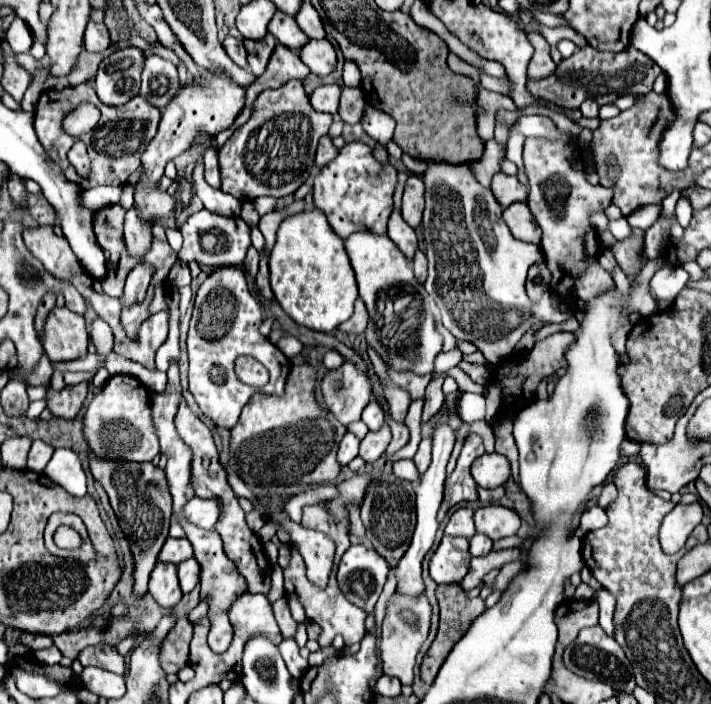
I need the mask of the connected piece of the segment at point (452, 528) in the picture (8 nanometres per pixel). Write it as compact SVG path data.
M459 508L447 522L445 526L445 534L447 536L463 536L463 538L471 538L475 534L475 526L473 526L473 508Z

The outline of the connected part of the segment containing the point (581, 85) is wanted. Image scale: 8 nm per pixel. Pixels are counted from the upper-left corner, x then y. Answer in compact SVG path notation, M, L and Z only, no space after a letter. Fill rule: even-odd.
M593 46L577 48L577 52L571 58L561 60L557 66L555 74L551 74L545 80L529 80L527 90L541 100L547 100L551 104L577 110L583 100L595 98L599 104L613 104L619 96L625 94L645 94L651 92L655 78L661 74L661 68L643 52L635 50L633 46L625 48L623 52L609 54L609 52L599 52Z

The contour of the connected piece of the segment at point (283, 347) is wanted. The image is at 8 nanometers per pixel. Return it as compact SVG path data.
M286 335L281 338L281 340L277 342L277 347L282 352L285 352L287 358L293 358L293 356L297 356L297 354L303 350L303 344L296 337L291 335Z

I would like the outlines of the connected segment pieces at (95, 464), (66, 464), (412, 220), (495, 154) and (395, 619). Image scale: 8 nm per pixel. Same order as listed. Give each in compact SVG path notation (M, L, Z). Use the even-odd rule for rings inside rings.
M89 454L91 462L91 474L101 486L105 488L111 508L119 520L119 526L127 540L131 542L131 554L135 562L135 584L133 594L141 600L147 594L147 580L151 570L155 568L157 556L161 552L161 546L167 538L169 530L169 518L171 518L171 494L165 480L165 472L159 466L153 466L151 462L111 462L101 460L95 454Z
M57 448L53 458L43 470L57 486L65 488L73 496L85 496L87 484L85 484L85 472L81 468L79 456L69 448Z
M409 174L407 184L405 184L405 192L403 192L403 218L405 222L409 222L409 226L417 228L421 224L421 216L423 216L423 180L415 174Z
M489 140L485 144L483 158L471 164L471 170L475 170L475 176L483 186L491 186L491 178L501 170L503 158L505 158L505 146L499 146L495 140Z
M399 594L391 596L387 616L383 620L383 630L381 630L381 660L383 660L383 672L387 676L395 676L403 684L409 684L409 686L413 684L415 658L417 658L417 652L419 652L421 644L425 642L425 638L429 634L429 620L431 620L431 606L427 602L427 596L419 596L419 598L399 596ZM403 610L409 610L409 612L413 612L417 616L417 626L407 624L401 618Z

